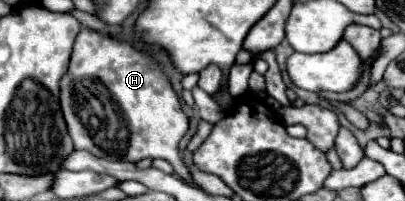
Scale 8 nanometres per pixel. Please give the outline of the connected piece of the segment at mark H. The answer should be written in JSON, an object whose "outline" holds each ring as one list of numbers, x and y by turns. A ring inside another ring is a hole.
{"outline":[[88,28,80,30,70,68,66,78,62,78,60,106,76,150,86,150,102,158,122,158,126,162,164,158,172,164,176,176,192,182,192,174,178,152,178,142,188,132,188,116,182,110,182,102,162,70,130,44],[72,114,78,116,82,130,72,130]]}

